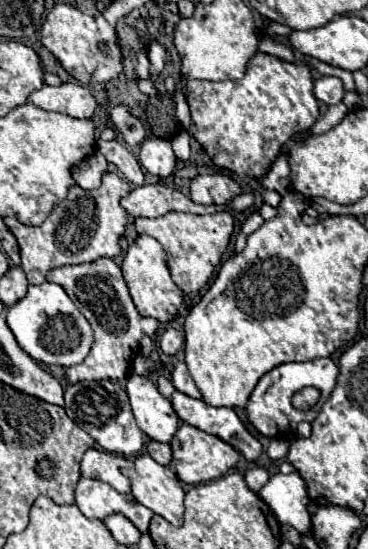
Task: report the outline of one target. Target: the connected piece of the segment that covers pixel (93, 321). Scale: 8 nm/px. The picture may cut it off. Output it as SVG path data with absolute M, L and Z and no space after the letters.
M98 258L88 264L54 268L48 272L46 280L60 284L66 290L66 294L72 298L76 308L82 310L94 330L94 344L90 354L82 364L66 368L66 378L72 384L102 378L124 382L128 378L130 360L138 354L140 338L154 336L158 330L158 322L154 318L144 318L138 314L128 294L128 286L124 282L120 266L112 258Z

